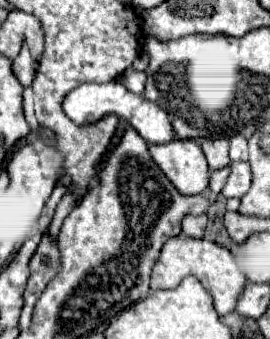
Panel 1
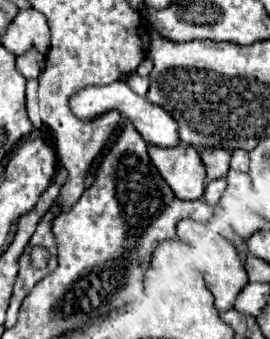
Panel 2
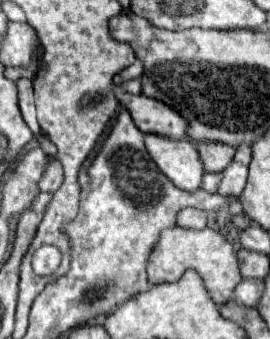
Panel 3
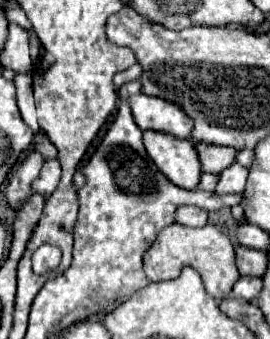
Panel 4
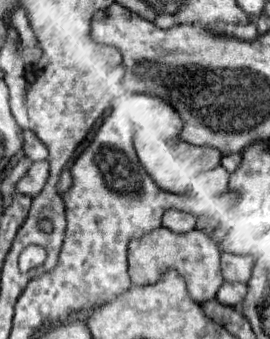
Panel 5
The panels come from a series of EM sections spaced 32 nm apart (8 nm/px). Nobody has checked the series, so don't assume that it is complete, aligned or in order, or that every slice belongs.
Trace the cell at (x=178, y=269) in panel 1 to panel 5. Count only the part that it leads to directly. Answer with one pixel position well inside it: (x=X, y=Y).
(x=196, y=258)

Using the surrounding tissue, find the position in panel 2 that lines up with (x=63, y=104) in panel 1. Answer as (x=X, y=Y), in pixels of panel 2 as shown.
(x=67, y=101)

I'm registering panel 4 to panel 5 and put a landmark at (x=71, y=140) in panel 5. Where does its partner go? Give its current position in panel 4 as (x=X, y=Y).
(x=79, y=138)

